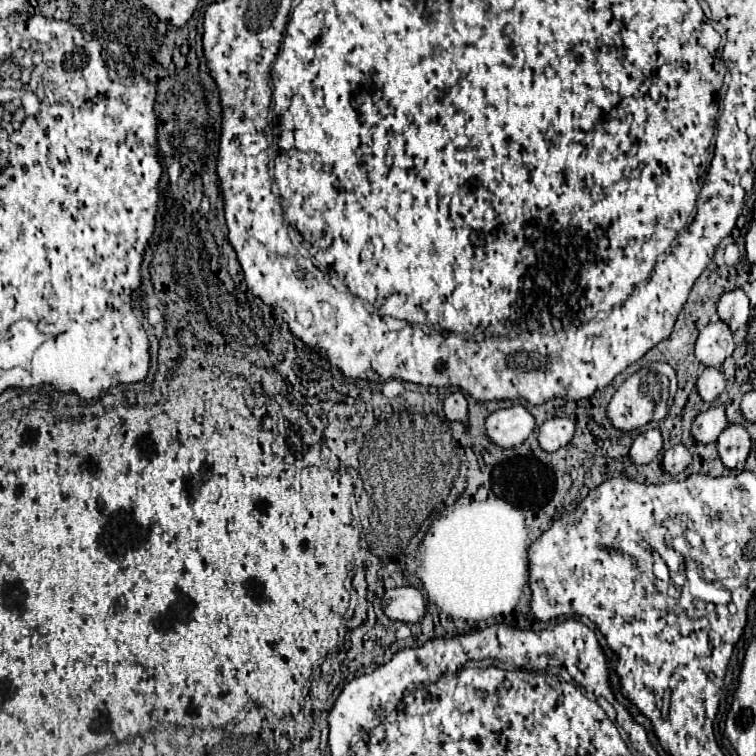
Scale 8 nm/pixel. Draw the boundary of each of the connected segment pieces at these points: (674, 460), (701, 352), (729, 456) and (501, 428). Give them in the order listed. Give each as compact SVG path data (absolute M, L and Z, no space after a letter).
M675 445L663 453L663 471L669 475L681 473L691 463L691 451L685 445Z
M713 319L697 337L695 355L705 367L721 367L723 361L733 353L735 343L729 327L719 319Z
M729 425L717 439L717 451L719 451L719 457L725 465L725 469L729 469L729 471L737 469L739 463L745 463L749 451L751 451L749 433L745 431L745 427Z
M519 403L491 413L485 421L487 437L503 449L521 445L533 433L533 429L535 429L533 415Z

